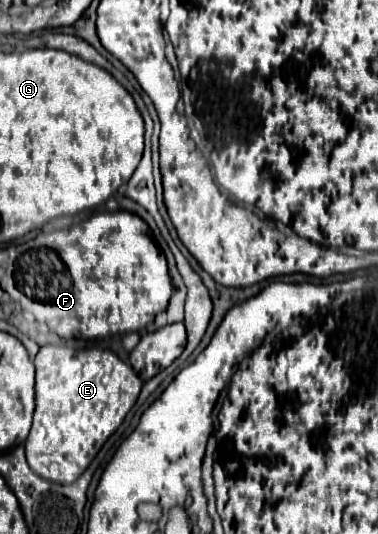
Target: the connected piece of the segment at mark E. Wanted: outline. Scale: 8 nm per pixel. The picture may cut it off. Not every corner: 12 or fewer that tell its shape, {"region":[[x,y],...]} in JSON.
{"region":[[114,351],[34,359],[36,475],[74,483],[138,399]]}

